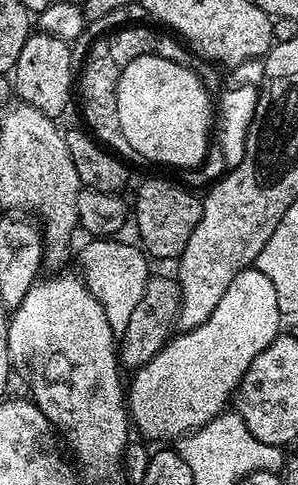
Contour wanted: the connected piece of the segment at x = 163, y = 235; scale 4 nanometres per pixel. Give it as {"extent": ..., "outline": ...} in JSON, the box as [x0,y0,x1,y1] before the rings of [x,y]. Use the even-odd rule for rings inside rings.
{"extent":[132,180,202,261],"outline":[[[170,180],[144,181],[138,188],[138,197],[134,204],[132,200],[132,224],[138,227],[137,239],[155,261],[173,261],[181,256],[184,246],[188,246],[188,238],[192,238],[192,230],[196,230],[196,222],[200,222],[201,217],[202,200]]]}

